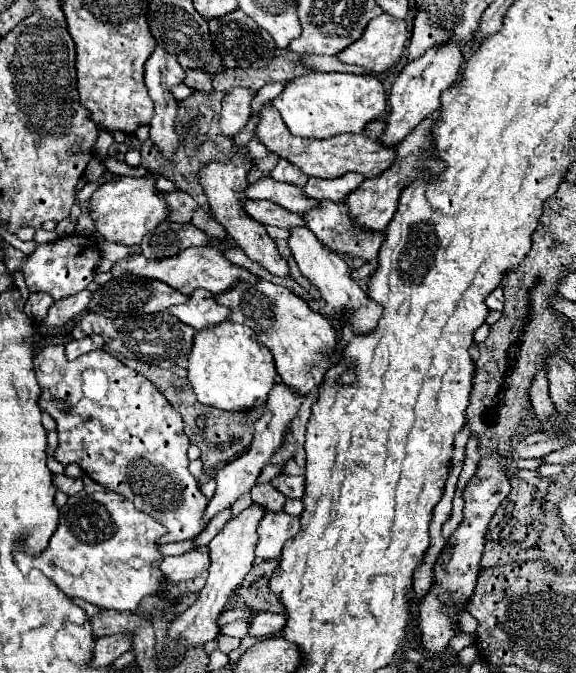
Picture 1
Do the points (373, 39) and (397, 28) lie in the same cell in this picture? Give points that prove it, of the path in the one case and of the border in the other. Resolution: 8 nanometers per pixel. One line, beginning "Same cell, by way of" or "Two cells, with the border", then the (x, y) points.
Same cell, by way of (385, 31)

